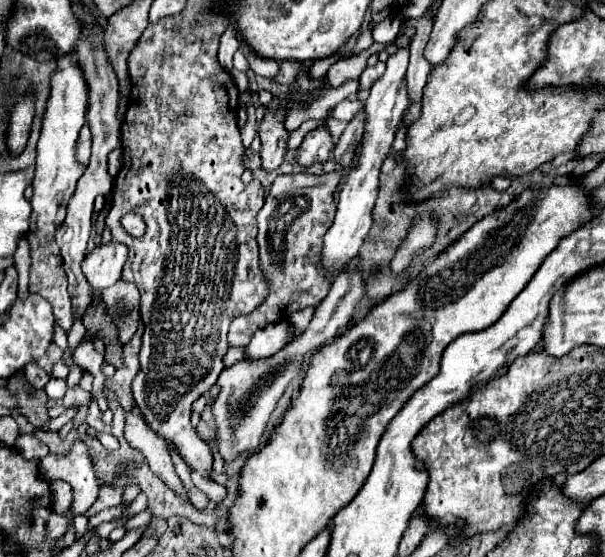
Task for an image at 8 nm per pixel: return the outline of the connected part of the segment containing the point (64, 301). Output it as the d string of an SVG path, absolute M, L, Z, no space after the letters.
M72 55L58 59L58 71L52 75L52 93L46 105L42 131L38 139L38 157L36 157L36 175L34 175L34 197L32 197L32 227L28 231L32 269L30 269L30 291L42 295L54 309L56 321L64 331L72 325L70 313L70 295L66 273L62 267L62 257L58 255L58 245L54 235L66 217L66 205L74 195L76 183L82 177L84 165L74 159L74 147L82 125L86 123L86 83L82 71L74 63Z

